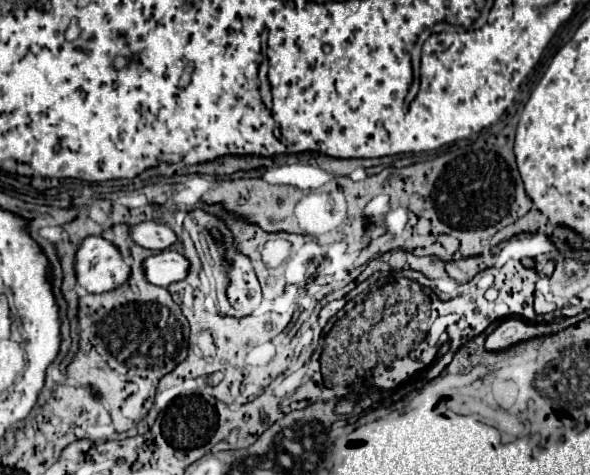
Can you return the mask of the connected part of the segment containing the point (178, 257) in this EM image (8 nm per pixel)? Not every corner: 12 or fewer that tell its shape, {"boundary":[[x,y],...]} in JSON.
{"boundary":[[177,251],[145,259],[145,277],[169,287],[189,275],[189,259]]}

